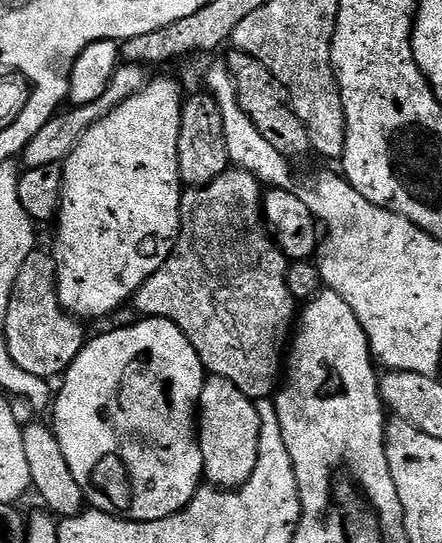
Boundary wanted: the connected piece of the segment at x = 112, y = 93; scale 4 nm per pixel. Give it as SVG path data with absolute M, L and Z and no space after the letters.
M121 64L117 68L115 75L112 76L112 86L102 94L94 103L89 105L81 105L79 107L69 108L69 113L65 111L57 112L46 123L46 127L42 127L42 131L38 131L38 135L34 135L34 139L26 146L22 154L23 164L27 168L42 167L43 165L60 165L68 160L68 157L78 147L78 143L84 138L86 133L104 117L114 112L120 105L130 100L140 89L146 84L144 78L145 70L139 65Z

